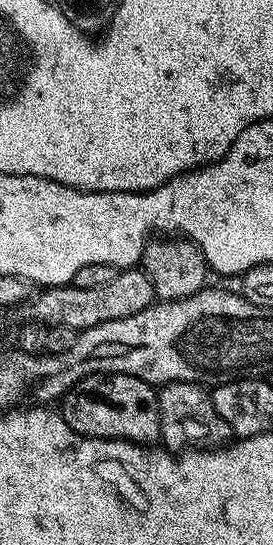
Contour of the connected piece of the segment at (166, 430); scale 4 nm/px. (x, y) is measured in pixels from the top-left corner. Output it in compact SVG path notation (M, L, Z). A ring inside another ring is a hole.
M168 382L158 390L160 412L160 442L171 452L217 450L231 445L235 437L228 420L216 412L210 399L210 390L191 382Z

